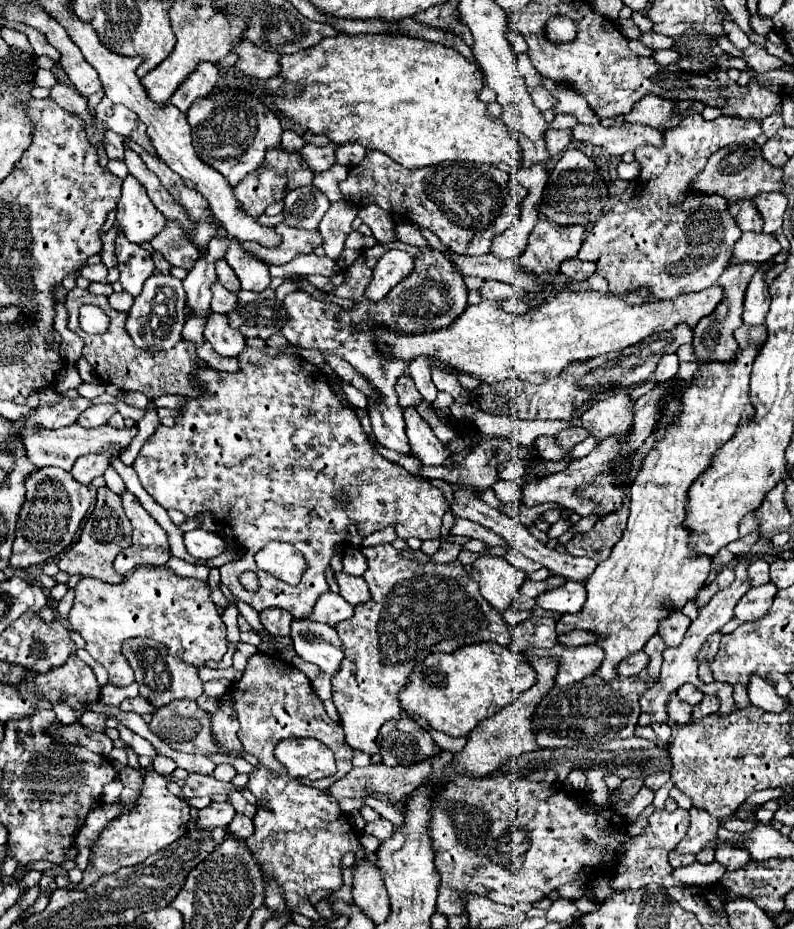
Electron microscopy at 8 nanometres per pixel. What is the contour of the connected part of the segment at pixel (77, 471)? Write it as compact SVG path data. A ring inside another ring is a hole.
M104 452L102 456L100 454L88 454L88 456L82 456L76 460L74 468L72 468L72 476L74 480L78 480L80 484L86 484L90 486L90 482L96 478L96 476L102 476L108 468L108 460L114 458L116 454L110 454L110 452Z

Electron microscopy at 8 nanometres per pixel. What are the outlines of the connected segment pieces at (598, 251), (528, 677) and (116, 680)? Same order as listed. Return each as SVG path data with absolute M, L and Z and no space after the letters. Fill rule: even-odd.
M644 96L632 112L626 114L626 120L630 124L648 124L658 128L664 134L664 146L662 148L652 148L652 146L642 146L636 150L636 162L640 162L642 170L636 180L636 190L634 196L628 202L616 204L600 220L592 226L588 238L584 240L578 258L588 260L596 264L596 272L608 282L610 290L622 298L626 298L628 304L646 304L654 300L672 300L674 296L686 294L686 292L698 292L704 288L710 288L716 284L720 274L726 270L728 260L732 258L732 248L742 236L740 228L736 226L736 220L728 214L728 202L722 196L696 196L688 194L686 188L690 180L700 172L716 150L734 144L734 142L744 142L744 140L754 140L762 134L760 120L742 120L734 116L720 116L712 122L706 122L702 114L688 116L680 126L672 130L664 130L664 122L670 120L672 108L676 102L672 100L662 100L658 96ZM646 288L648 298L638 298L638 290Z
M480 642L462 646L452 654L434 652L424 662L418 662L408 678L408 684L398 692L398 698L406 712L426 718L434 730L440 730L456 738L456 736L468 736L478 726L480 720L494 716L494 712L514 702L522 692L526 692L534 684L536 684L536 672L522 654L510 652L510 648L494 642Z
M138 566L132 576L120 584L82 578L74 588L76 598L68 612L68 622L86 640L88 654L108 670L110 684L128 686L134 682L134 672L120 652L126 638L142 636L162 642L172 656L198 668L208 660L222 660L228 652L226 626L216 612L210 592L206 582L180 578L168 568Z

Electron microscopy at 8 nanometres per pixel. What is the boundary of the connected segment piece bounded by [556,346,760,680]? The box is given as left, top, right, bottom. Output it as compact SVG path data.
M746 346L744 350L738 352L738 358L734 356L734 360L730 362L700 364L698 372L692 376L692 384L680 396L682 408L674 414L674 424L666 428L666 436L658 440L658 444L654 444L654 448L646 454L642 468L638 476L634 478L634 484L630 488L632 498L630 498L628 528L624 536L618 540L618 544L612 548L612 554L608 556L608 560L598 564L592 576L586 580L588 598L586 598L582 612L564 614L556 622L558 634L580 628L580 630L592 630L598 636L602 636L598 646L604 648L606 658L596 674L604 680L618 678L616 666L626 656L644 648L644 644L658 632L660 618L666 618L666 614L674 606L682 608L690 598L696 598L696 592L704 586L710 574L710 558L702 556L700 560L698 558L692 560L692 550L688 546L690 532L684 528L684 520L686 520L684 506L688 498L688 488L710 466L714 452L722 448L722 444L734 438L742 422L752 420L754 416L754 406L750 404L750 372L752 372L752 362L758 352L760 352L760 346Z

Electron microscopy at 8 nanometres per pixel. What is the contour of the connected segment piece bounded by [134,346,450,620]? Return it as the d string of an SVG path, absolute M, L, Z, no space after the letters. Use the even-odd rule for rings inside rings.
M248 346L237 358L240 372L236 374L214 372L212 368L200 368L196 372L194 380L206 388L206 394L202 398L186 398L186 406L178 408L182 418L178 418L172 428L156 428L142 446L134 470L144 490L164 510L180 510L188 518L194 518L200 512L210 512L216 518L230 522L234 538L242 546L244 554L242 560L224 564L220 576L222 584L228 586L238 600L250 604L258 612L264 608L282 608L296 620L308 616L320 594L328 590L324 570L330 566L334 552L346 544L348 524L356 524L360 536L394 526L398 536L404 540L410 536L420 540L440 538L442 516L450 508L442 490L382 458L370 446L356 414L342 406L330 388L328 378L314 364L298 354L266 354L264 350ZM338 492L346 494L346 502L338 502ZM272 540L294 544L304 554L308 570L298 586L290 586L256 566L256 552ZM246 570L258 574L260 588L254 594L246 592L238 580Z

